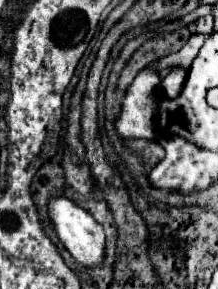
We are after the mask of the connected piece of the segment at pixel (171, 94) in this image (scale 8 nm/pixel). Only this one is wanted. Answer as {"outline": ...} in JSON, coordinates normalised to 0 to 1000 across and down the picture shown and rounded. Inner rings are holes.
{"outline":[[[789,235],[789,249],[743,284],[743,325],[761,339],[807,339],[844,298],[844,277],[853,277],[853,242]]]}

